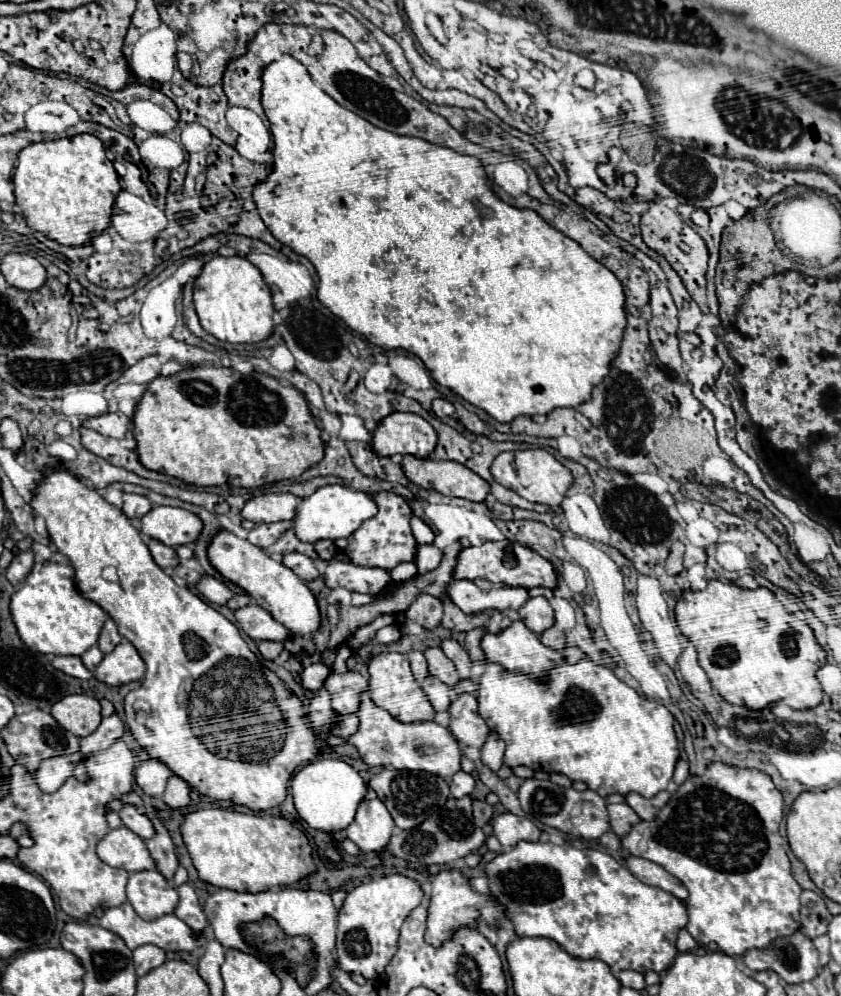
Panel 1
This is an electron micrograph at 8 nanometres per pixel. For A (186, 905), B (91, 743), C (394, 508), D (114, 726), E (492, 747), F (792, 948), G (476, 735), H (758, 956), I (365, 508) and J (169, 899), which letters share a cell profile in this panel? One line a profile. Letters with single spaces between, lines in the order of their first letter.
A
B D
C
E
F H
G
I
J

